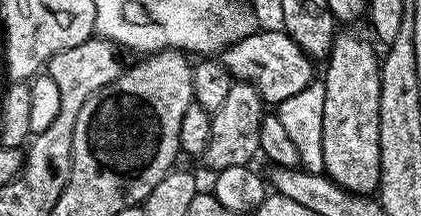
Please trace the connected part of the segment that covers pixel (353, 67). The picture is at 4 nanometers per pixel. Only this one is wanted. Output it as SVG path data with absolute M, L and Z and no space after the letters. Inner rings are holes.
M341 29L334 34L333 47L329 50L328 60L324 64L324 67L326 66L325 76L323 76L325 96L323 97L323 135L321 137L321 145L323 147L323 171L334 183L337 183L343 190L349 191L350 194L369 197L378 190L381 181L381 174L379 173L379 75L381 73L381 64L379 62L378 52L373 52L374 44L372 42L369 44L363 36L356 35L355 32L349 30L353 29Z

